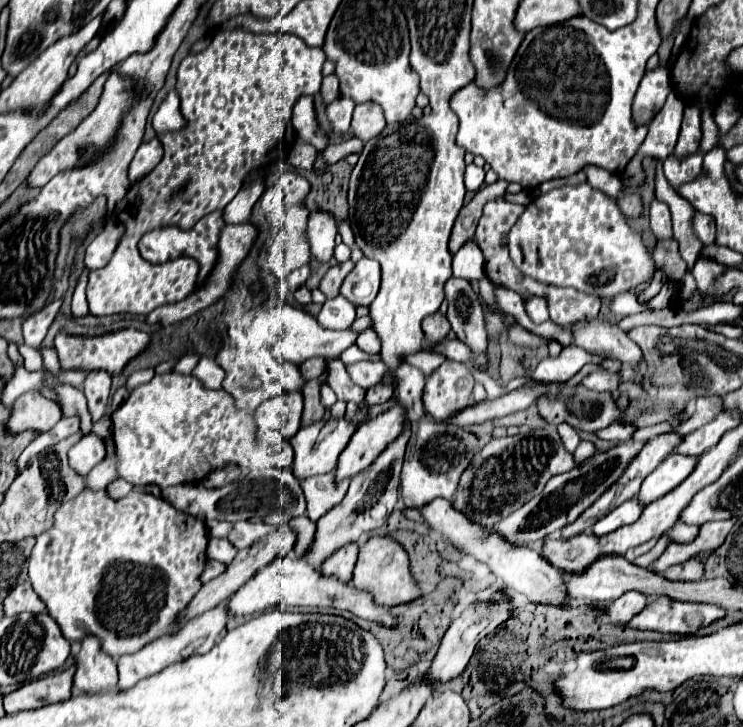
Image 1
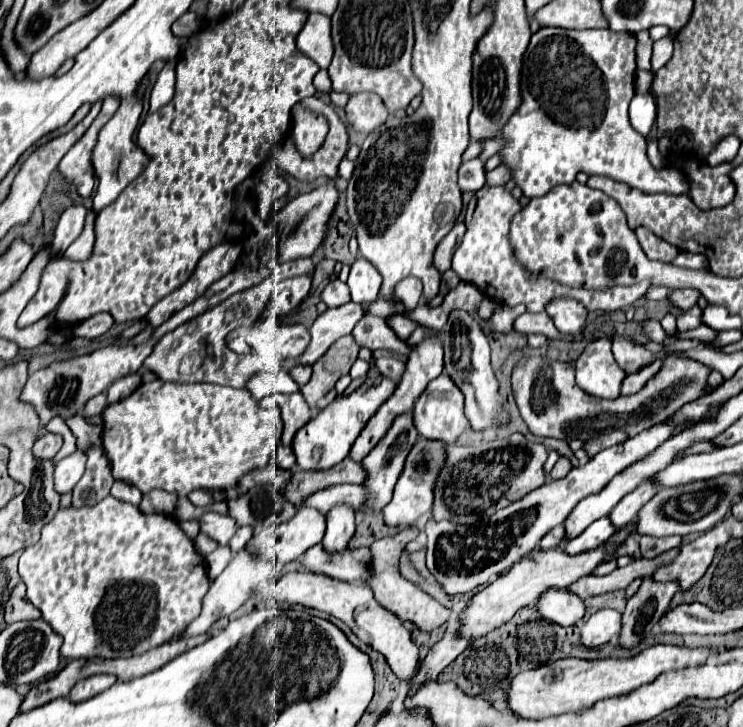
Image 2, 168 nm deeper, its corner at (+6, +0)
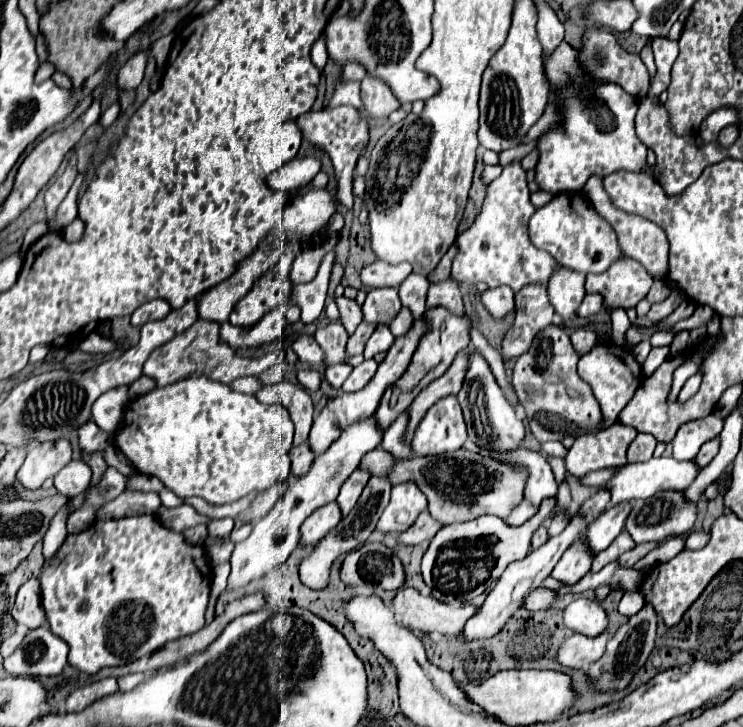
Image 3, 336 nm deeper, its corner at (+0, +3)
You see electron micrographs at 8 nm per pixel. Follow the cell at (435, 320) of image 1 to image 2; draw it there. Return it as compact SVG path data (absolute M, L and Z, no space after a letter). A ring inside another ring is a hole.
M395 315L395 317L389 317L387 319L387 325L393 329L393 333L399 337L399 339L407 339L409 335L411 335L411 331L413 329L417 329L417 323L415 321L411 321L409 317L405 317L405 315Z

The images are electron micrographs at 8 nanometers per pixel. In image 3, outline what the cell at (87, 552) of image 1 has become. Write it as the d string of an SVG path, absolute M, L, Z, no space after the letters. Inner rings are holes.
M143 514L95 520L87 530L69 534L55 558L43 562L39 584L51 632L69 644L69 664L83 674L95 674L105 666L129 664L171 640L199 632L209 606L209 578L211 566L203 546L187 542L181 532Z

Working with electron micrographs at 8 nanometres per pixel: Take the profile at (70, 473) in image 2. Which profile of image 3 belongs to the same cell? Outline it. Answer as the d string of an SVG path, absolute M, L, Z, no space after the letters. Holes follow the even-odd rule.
M71 460L53 478L55 490L67 498L79 496L89 486L89 482L91 482L91 470L83 460Z

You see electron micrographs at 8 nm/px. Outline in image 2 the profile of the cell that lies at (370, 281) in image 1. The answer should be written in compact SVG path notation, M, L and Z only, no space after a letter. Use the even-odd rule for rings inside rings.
M359 257L349 273L349 289L351 289L351 297L355 303L373 303L379 299L379 289L381 289L383 277L381 273L363 257Z

